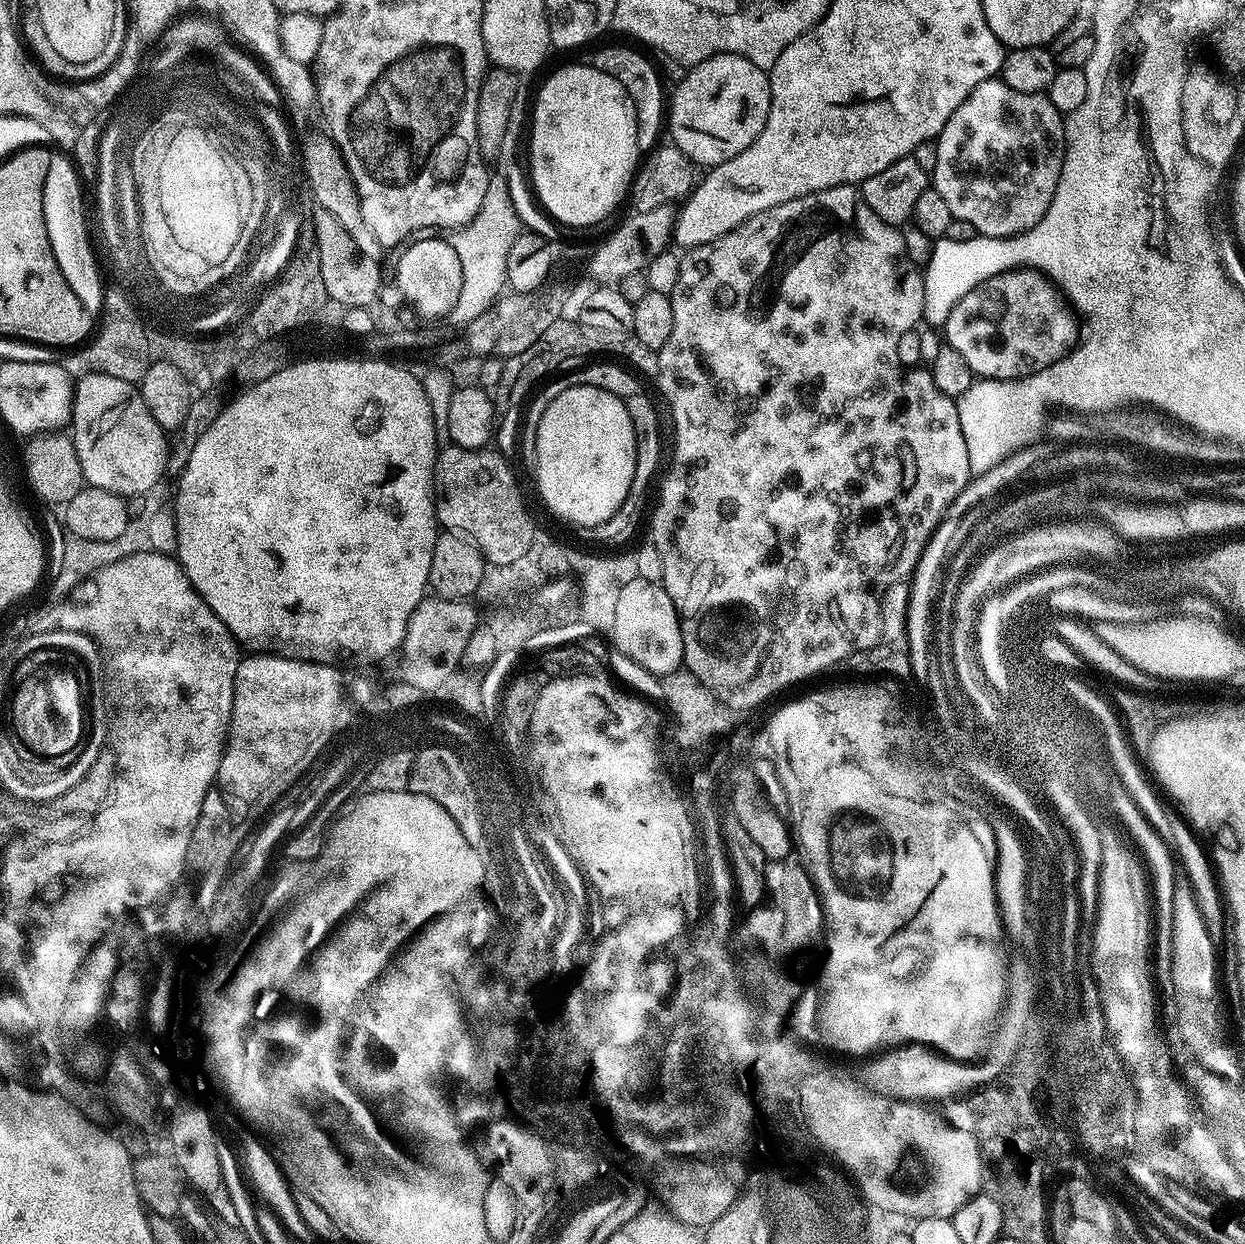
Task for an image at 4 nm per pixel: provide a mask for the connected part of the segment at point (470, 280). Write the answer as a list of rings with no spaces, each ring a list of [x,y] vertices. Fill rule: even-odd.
[[[493,175],[486,186],[486,195],[482,198],[478,214],[474,214],[471,222],[455,229],[450,236],[454,254],[458,254],[458,263],[462,266],[462,294],[458,294],[458,302],[454,302],[454,310],[450,314],[453,325],[467,326],[474,318],[478,318],[478,314],[501,299],[502,293],[508,288],[506,258],[520,231],[522,225],[510,202],[508,181],[503,175]]]

